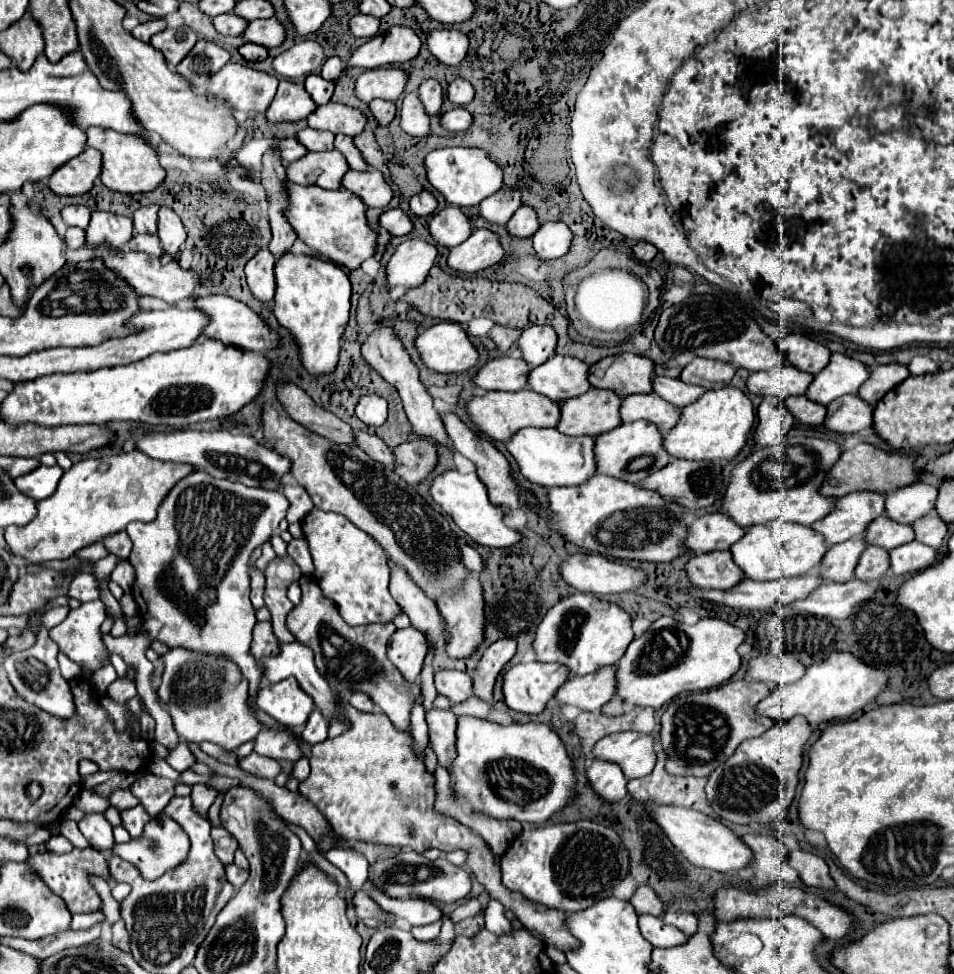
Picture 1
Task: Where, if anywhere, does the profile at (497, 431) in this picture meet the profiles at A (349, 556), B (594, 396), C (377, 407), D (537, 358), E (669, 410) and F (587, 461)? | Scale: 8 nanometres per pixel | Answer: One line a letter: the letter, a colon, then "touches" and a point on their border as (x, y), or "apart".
A: apart
B: touches (559, 415)
C: apart
D: apart
E: apart
F: touches (527, 427)

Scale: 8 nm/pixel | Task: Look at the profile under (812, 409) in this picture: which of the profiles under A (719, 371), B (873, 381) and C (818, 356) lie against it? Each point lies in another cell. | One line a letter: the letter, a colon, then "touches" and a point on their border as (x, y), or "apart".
A: apart
B: apart
C: apart

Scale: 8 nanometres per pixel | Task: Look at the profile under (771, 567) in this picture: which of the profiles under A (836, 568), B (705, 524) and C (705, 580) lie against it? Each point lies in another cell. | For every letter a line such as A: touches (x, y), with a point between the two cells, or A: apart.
A: touches (820, 560)
B: touches (738, 540)
C: touches (736, 564)

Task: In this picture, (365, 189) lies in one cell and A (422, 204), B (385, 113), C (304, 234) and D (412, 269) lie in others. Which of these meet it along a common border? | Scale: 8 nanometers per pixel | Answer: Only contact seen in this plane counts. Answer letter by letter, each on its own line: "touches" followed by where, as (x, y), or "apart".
A: apart
B: apart
C: touches (356, 195)
D: apart

